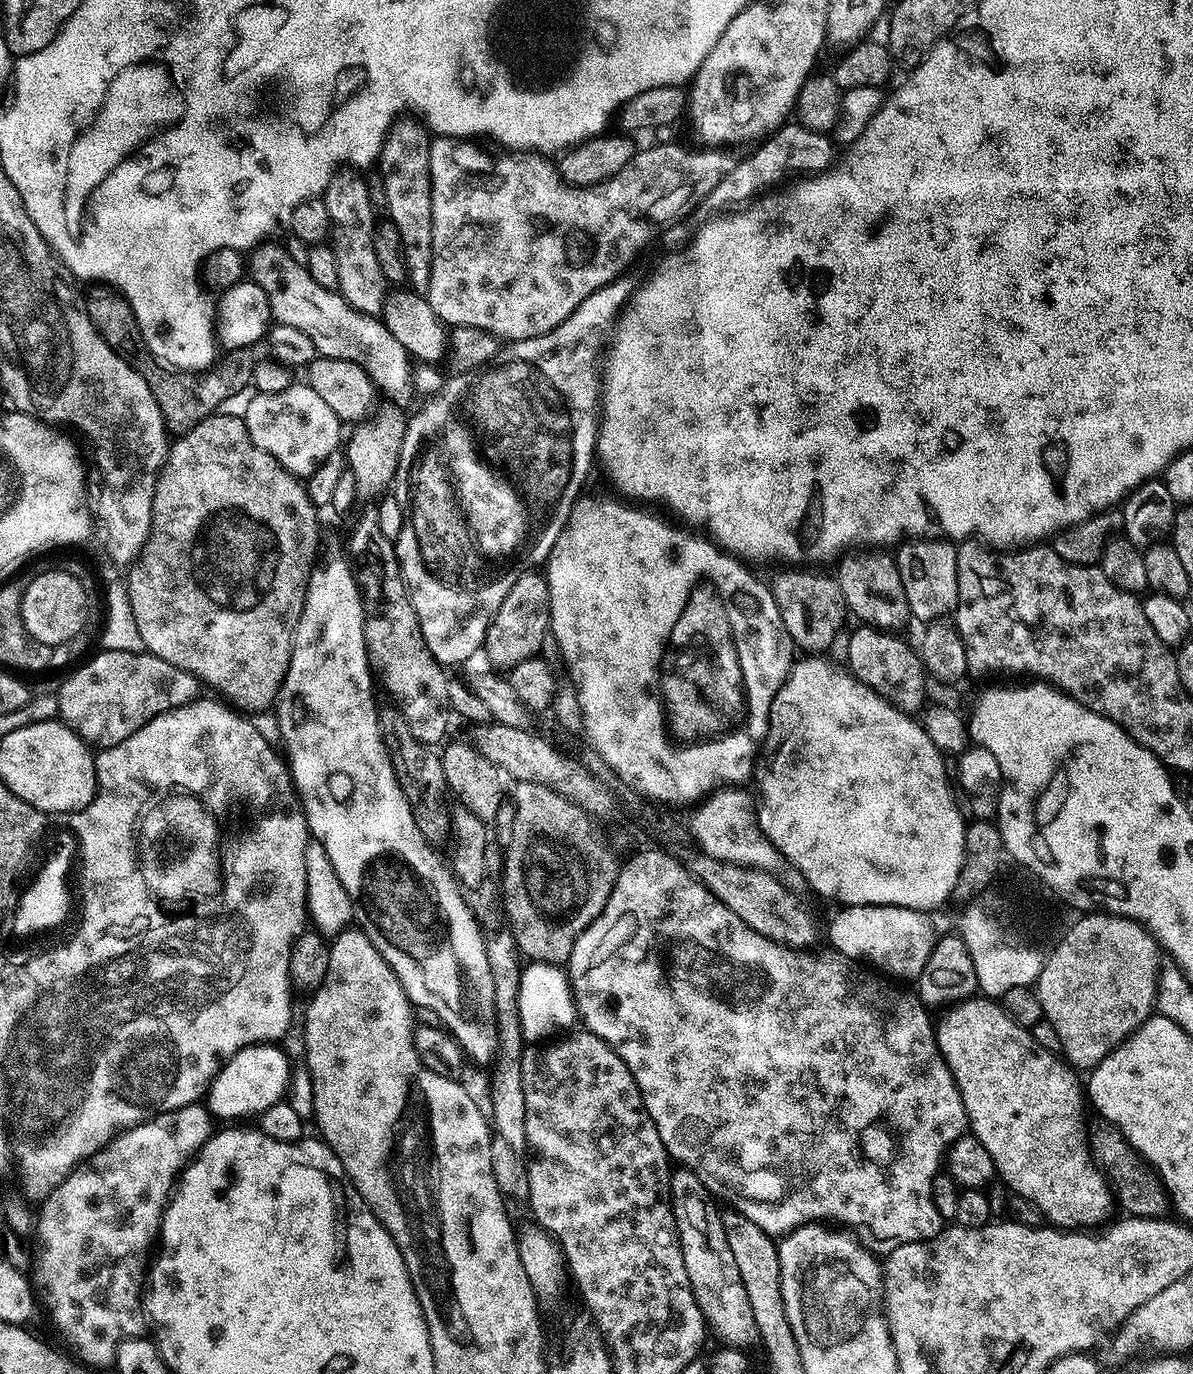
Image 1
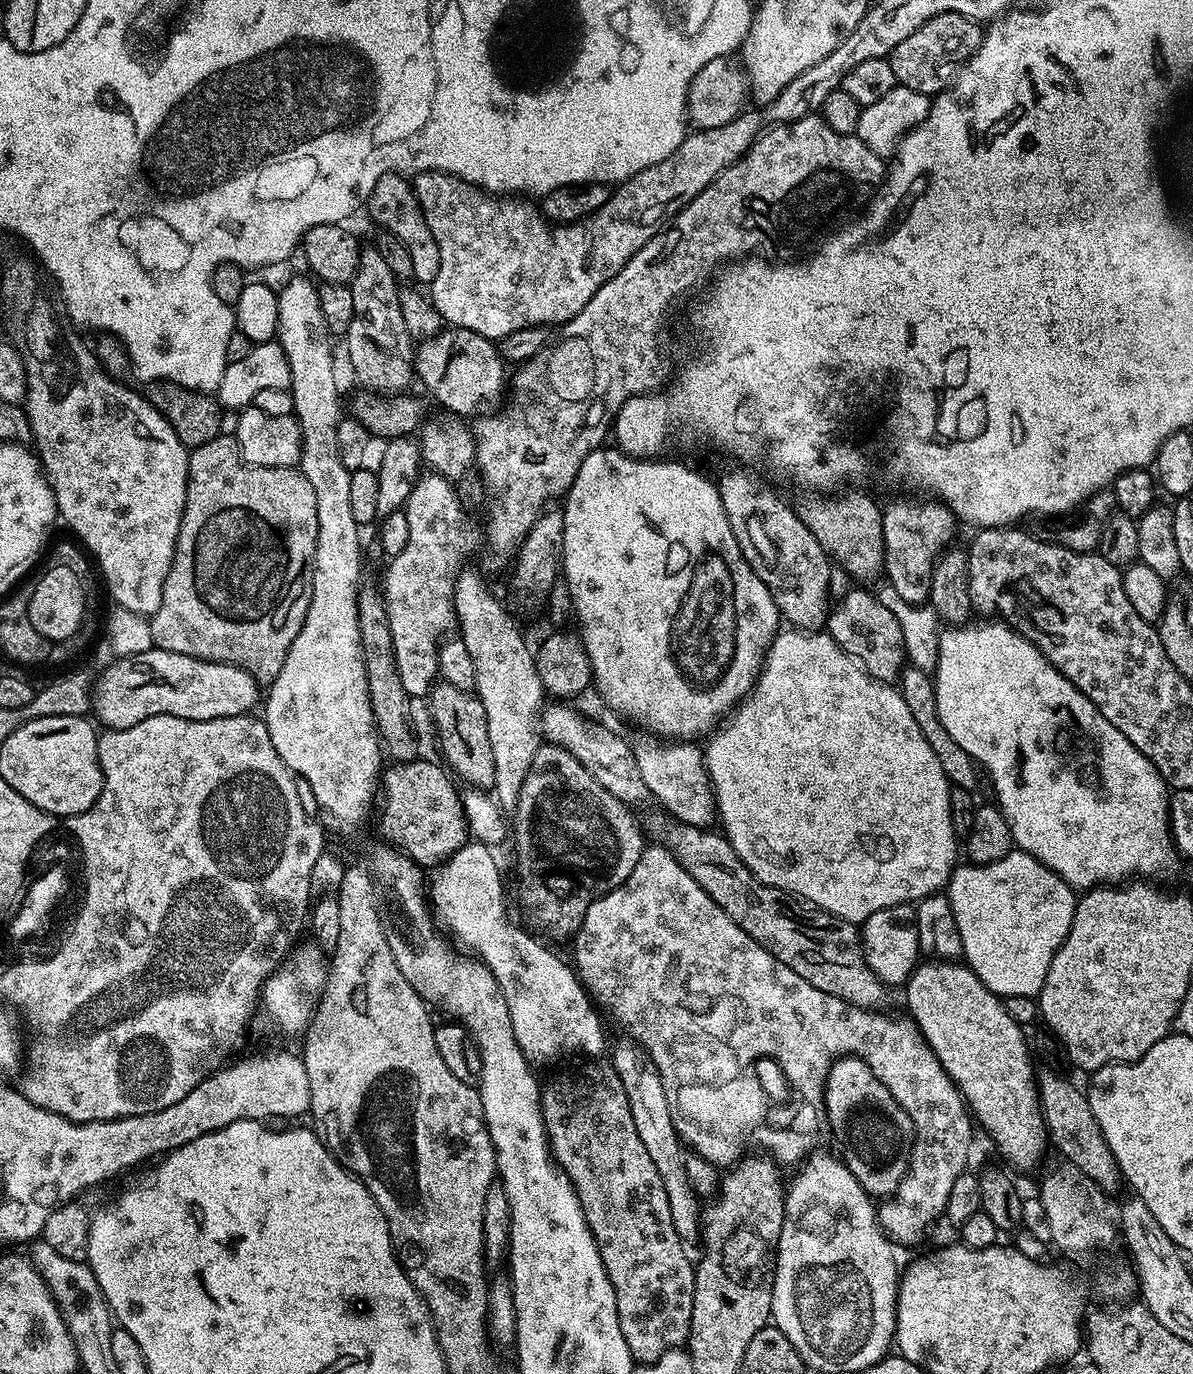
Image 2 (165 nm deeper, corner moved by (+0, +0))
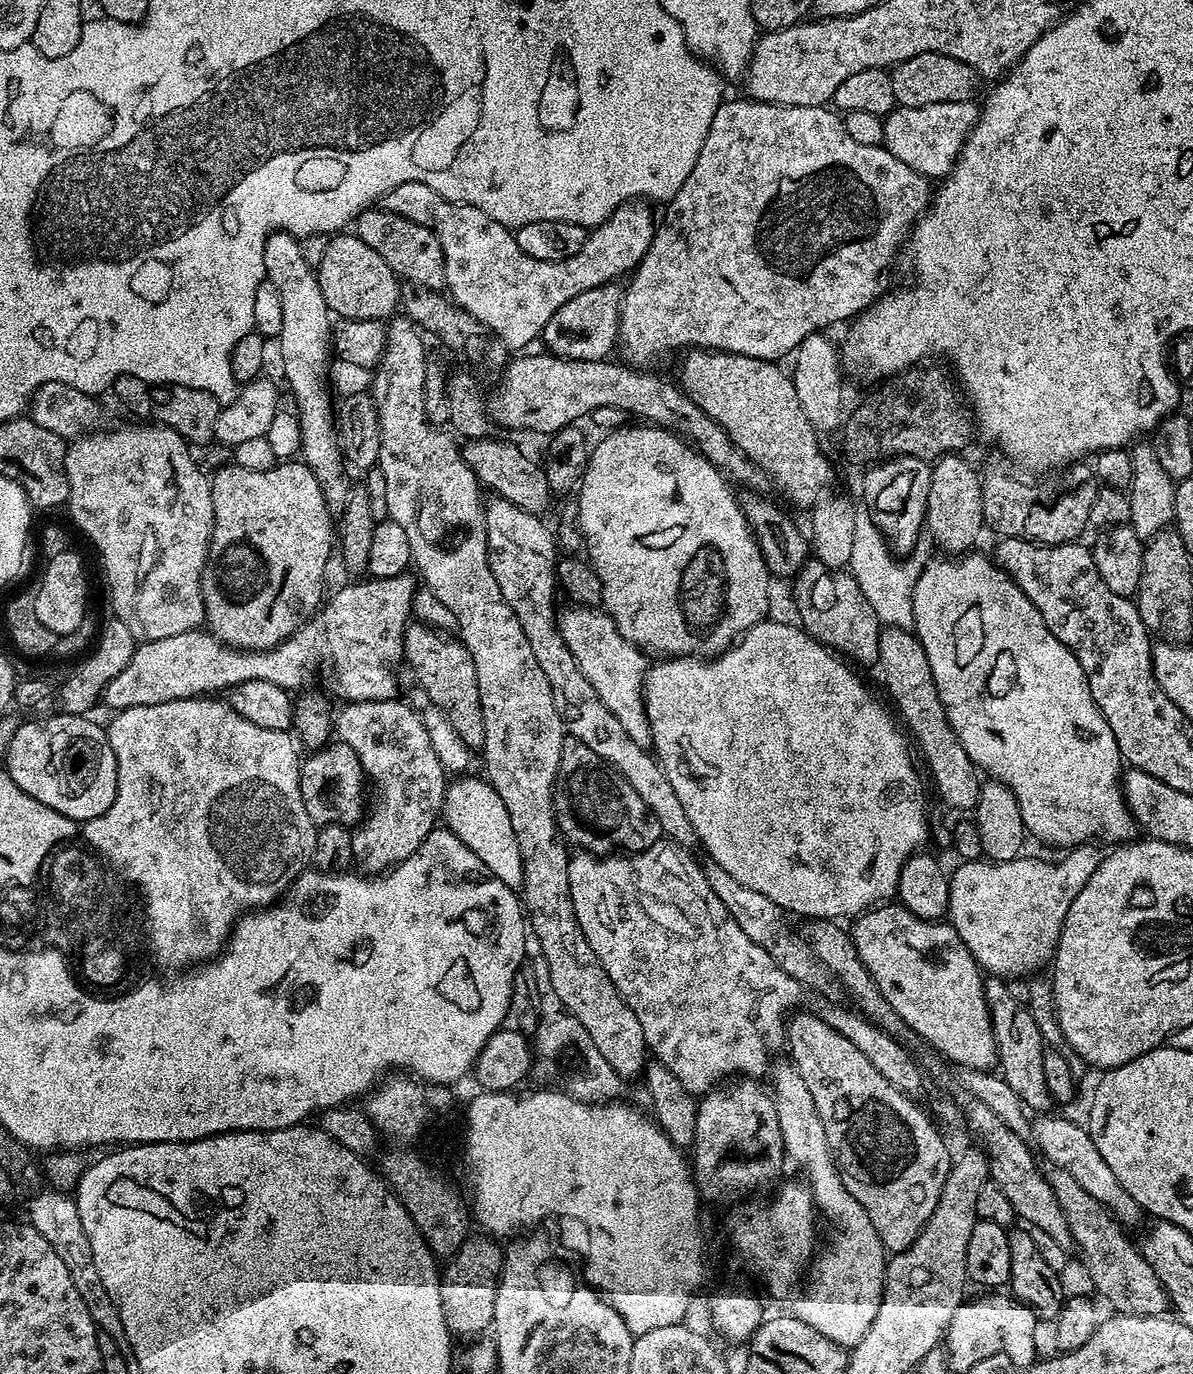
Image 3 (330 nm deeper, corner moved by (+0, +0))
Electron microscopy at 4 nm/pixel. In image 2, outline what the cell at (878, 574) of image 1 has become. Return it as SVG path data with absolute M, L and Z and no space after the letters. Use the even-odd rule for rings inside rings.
M848 492L825 498L820 494L804 494L800 501L795 501L796 517L818 538L824 547L825 554L851 577L853 581L881 579L884 570L884 535L882 534L882 518L884 513L881 505L876 505L864 492Z

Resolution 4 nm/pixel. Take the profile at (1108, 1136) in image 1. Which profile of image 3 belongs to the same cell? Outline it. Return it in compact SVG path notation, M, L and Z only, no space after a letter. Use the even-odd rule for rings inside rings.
M989 975L984 981L984 997L990 1010L992 1033L996 1043L996 1058L999 1075L1003 1076L1006 1086L1018 1094L1024 1107L1036 1114L1044 1114L1053 1107L1052 1095L1046 1086L1046 1074L1042 1071L1042 1058L1046 1043L1039 1033L1031 1011L1018 999L1011 987L1007 988L1001 977Z

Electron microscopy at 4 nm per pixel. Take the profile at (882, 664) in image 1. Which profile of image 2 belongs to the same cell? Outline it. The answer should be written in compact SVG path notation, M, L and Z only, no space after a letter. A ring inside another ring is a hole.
M853 587L829 611L826 631L832 637L832 641L851 660L856 661L873 680L895 685L906 667L902 626L898 626L898 618L894 618L894 614L890 614L886 606L882 606L879 595L872 593L871 596L860 588L863 587Z

